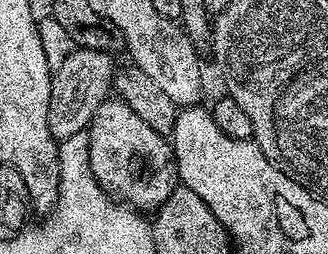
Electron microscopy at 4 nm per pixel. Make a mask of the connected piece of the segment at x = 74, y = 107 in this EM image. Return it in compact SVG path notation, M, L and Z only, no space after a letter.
M81 47L71 51L69 57L54 68L49 93L49 133L53 133L57 141L86 131L97 109L112 94L117 63L111 59L114 58L106 51Z

